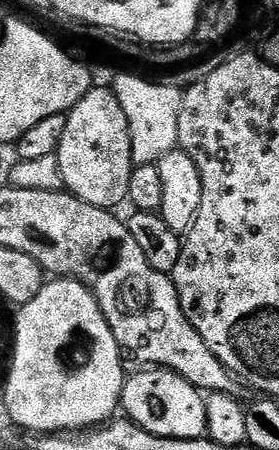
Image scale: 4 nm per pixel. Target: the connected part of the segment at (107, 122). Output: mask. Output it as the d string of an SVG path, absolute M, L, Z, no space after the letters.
M93 87L89 89L88 94L86 94L74 108L68 110L66 114L66 131L62 131L62 143L58 143L55 157L58 159L58 167L60 168L62 179L64 180L64 189L74 194L78 199L82 199L82 203L90 203L90 207L116 211L119 210L118 207L120 204L123 206L125 202L127 202L128 192L130 191L130 175L134 168L132 159L132 140L130 139L130 131L126 123L126 115L122 111L122 107L118 103L118 99L111 88L104 87L104 89L99 89L99 87Z

